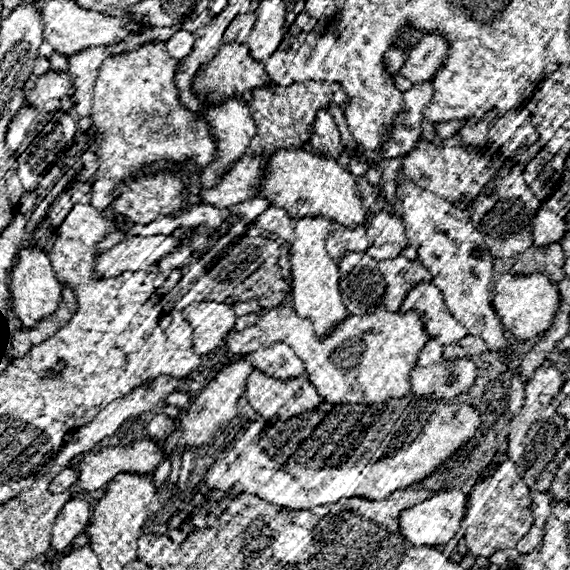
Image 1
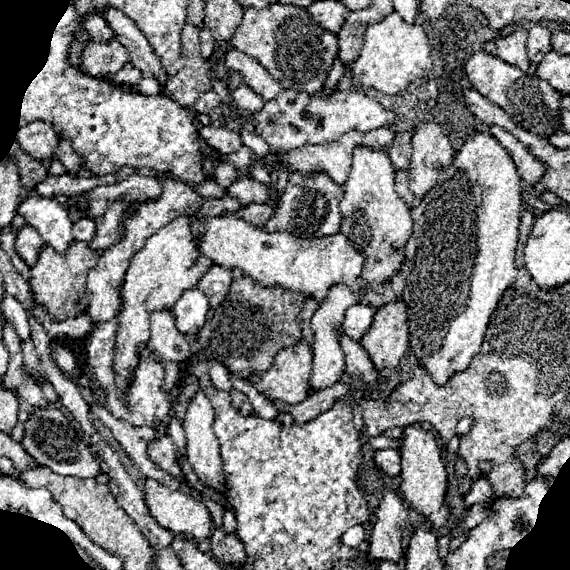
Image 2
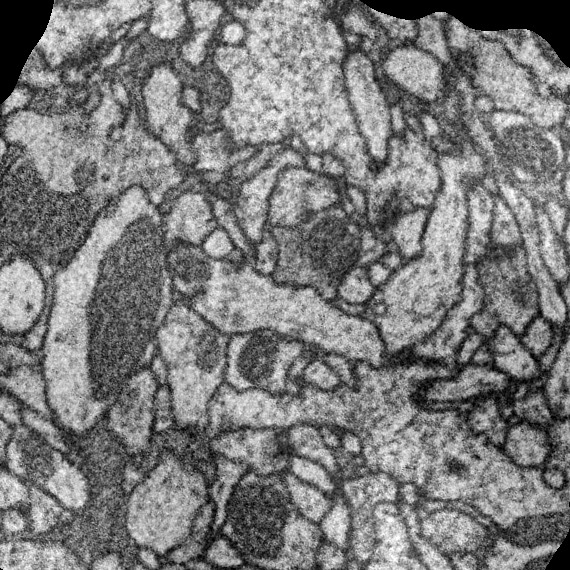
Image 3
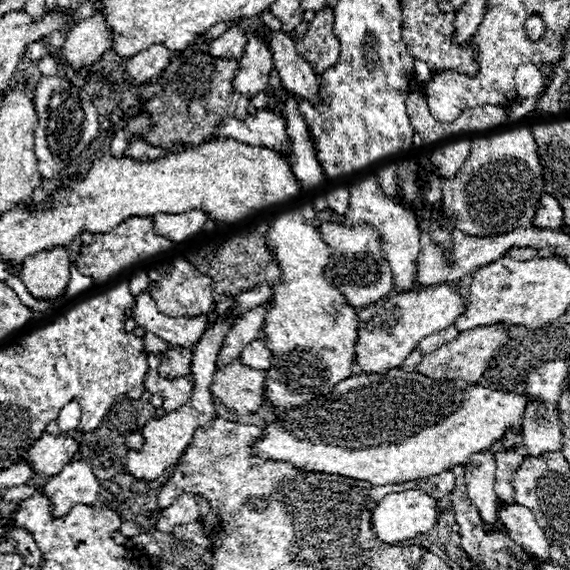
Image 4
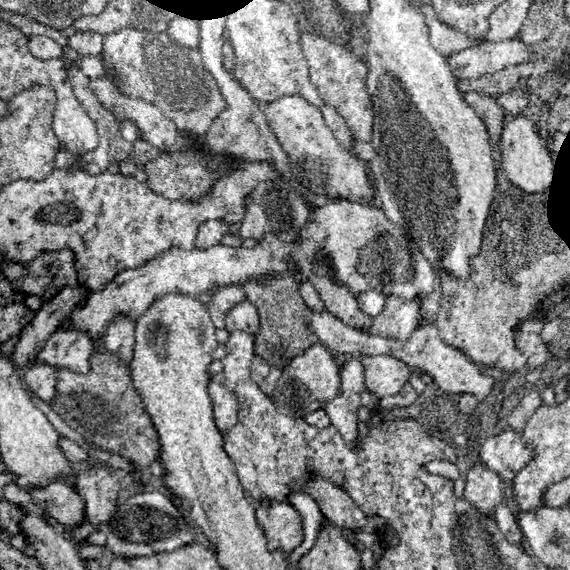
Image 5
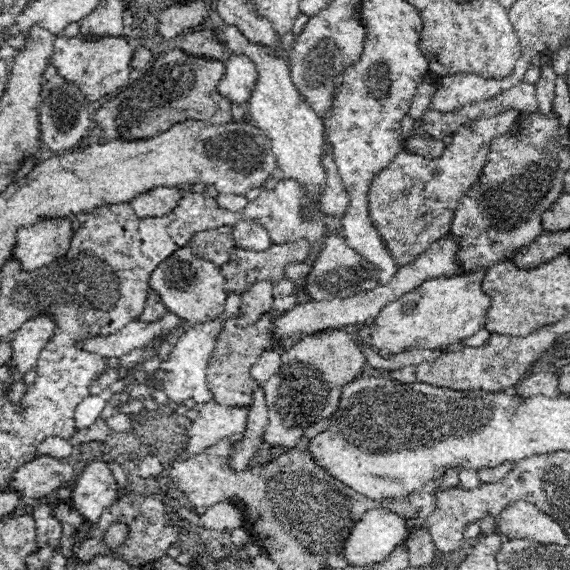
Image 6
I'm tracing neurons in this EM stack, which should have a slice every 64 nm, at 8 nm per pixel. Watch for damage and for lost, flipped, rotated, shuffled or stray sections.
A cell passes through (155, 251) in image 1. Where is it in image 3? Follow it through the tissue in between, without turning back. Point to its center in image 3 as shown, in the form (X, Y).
(370, 105)

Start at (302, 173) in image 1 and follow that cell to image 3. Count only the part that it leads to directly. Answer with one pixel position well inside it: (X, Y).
(412, 301)

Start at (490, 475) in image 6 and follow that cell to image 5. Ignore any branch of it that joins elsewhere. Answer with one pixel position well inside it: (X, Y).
(446, 39)

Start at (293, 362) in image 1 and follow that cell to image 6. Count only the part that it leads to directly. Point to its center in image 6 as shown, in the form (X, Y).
(269, 362)

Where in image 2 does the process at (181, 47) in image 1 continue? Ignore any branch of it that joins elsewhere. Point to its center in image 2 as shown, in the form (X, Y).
(14, 309)

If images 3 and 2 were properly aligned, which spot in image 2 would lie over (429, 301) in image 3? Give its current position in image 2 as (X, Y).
(141, 278)

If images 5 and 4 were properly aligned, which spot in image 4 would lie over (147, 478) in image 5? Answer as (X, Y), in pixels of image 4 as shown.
(113, 130)

